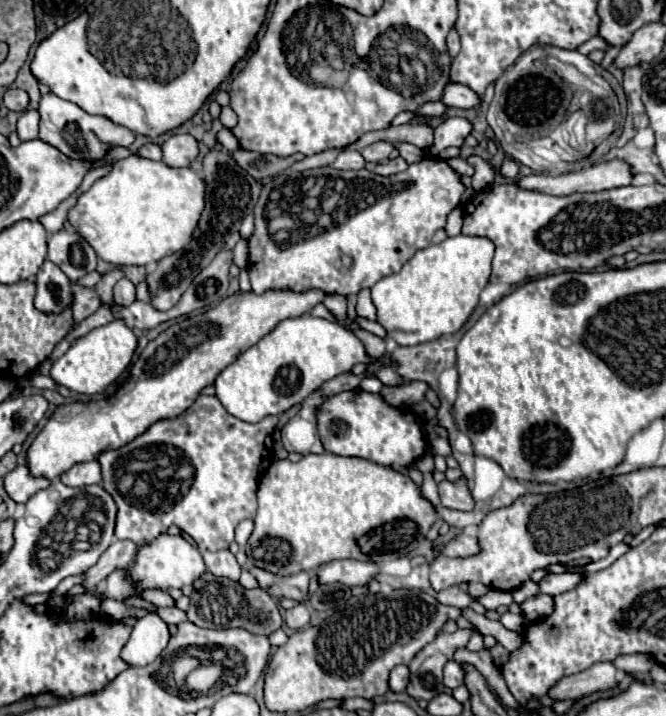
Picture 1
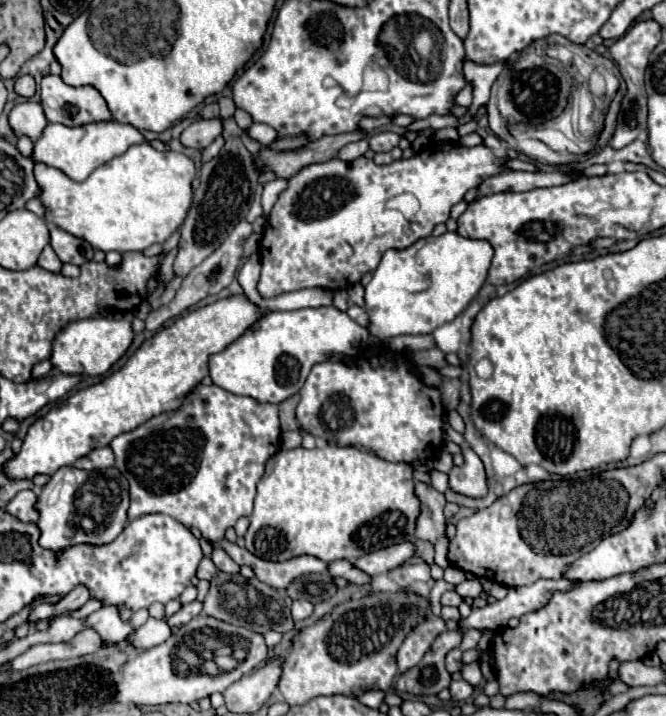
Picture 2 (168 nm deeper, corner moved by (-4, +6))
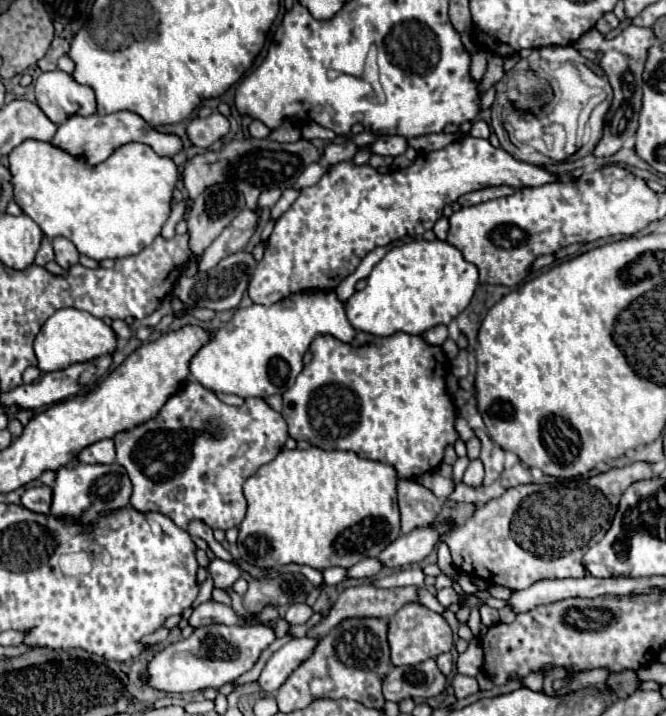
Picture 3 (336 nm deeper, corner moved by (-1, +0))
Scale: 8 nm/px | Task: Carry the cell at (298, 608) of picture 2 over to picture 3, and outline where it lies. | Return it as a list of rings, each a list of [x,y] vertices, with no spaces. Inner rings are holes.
[[[294,603],[288,607],[284,619],[290,623],[290,625],[302,625],[306,623],[308,619],[312,617],[312,609],[306,605],[306,603]]]

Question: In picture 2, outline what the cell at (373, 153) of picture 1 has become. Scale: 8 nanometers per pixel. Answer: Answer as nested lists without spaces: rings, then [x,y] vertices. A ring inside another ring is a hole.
[[[389,131],[387,133],[377,133],[377,135],[373,135],[369,139],[369,147],[375,153],[379,153],[379,151],[391,151],[393,147],[397,147],[399,139],[401,139],[401,135],[397,135],[397,133],[389,133]]]

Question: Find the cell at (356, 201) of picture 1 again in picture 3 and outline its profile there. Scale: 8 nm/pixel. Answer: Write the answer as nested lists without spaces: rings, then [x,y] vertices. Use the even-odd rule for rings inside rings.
[[[458,139],[448,147],[418,155],[404,171],[378,173],[370,165],[336,163],[322,179],[300,191],[298,199],[274,225],[266,243],[264,259],[258,263],[248,295],[252,303],[272,305],[292,293],[308,289],[332,289],[376,247],[386,247],[408,235],[422,237],[442,217],[442,209],[458,197],[492,187],[508,185],[516,189],[538,187],[556,181],[556,175],[514,159],[504,149],[496,149],[488,139]]]

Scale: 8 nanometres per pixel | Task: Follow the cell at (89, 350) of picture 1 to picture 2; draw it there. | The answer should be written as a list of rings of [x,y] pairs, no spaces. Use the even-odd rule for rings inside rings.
[[[123,313],[121,319],[77,319],[69,321],[53,339],[53,353],[51,363],[57,371],[67,375],[103,375],[109,367],[127,351],[133,341],[131,329],[133,313]]]

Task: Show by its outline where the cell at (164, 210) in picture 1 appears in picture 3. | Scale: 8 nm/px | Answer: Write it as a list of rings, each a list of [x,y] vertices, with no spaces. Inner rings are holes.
[[[28,141],[10,153],[14,201],[32,217],[48,239],[66,237],[78,253],[102,259],[138,255],[152,243],[172,211],[178,167],[170,157],[156,155],[148,145],[128,143],[104,163],[88,165],[72,159],[52,143]]]

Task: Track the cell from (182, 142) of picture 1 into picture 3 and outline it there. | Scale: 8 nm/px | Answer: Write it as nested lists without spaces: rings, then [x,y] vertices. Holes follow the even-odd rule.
[[[212,113],[206,119],[192,119],[186,133],[192,145],[200,149],[210,149],[228,133],[228,119],[220,113]]]

